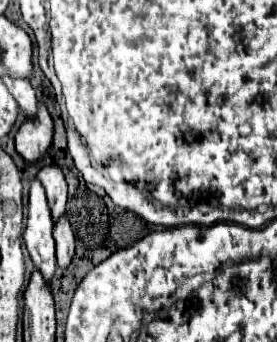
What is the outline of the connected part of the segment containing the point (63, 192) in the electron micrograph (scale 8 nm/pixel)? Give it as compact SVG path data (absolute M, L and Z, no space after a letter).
M47 164L39 170L37 178L41 180L41 184L47 192L51 216L55 222L59 216L65 214L65 204L67 204L67 182L63 176L63 170L57 164Z

